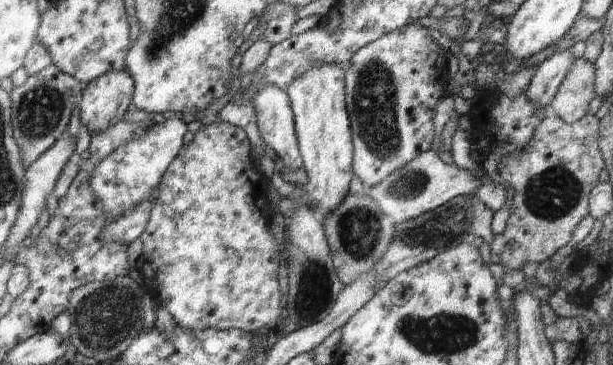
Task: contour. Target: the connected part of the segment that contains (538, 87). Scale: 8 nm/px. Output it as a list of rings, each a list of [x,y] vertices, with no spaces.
[[[566,50],[540,63],[528,89],[525,90],[526,96],[534,105],[545,109],[550,108],[552,99],[558,92],[559,84],[564,80],[575,60],[576,57],[571,50]]]

